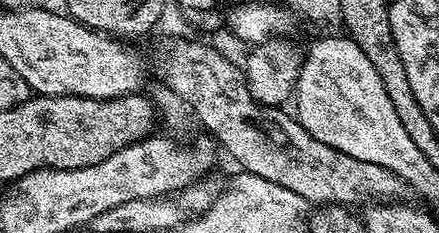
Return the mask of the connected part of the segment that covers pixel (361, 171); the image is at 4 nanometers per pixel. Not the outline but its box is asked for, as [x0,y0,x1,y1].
[251,102,405,207]

